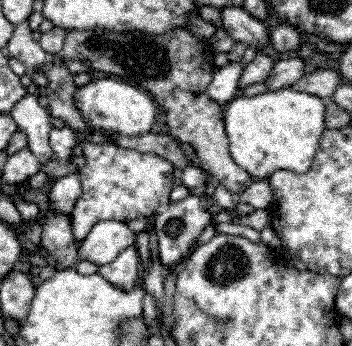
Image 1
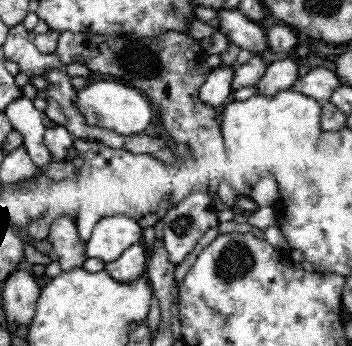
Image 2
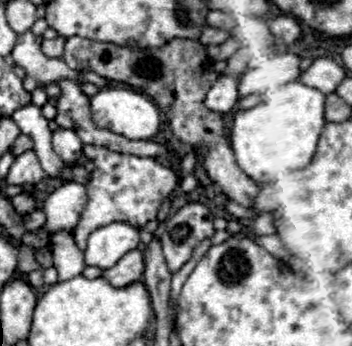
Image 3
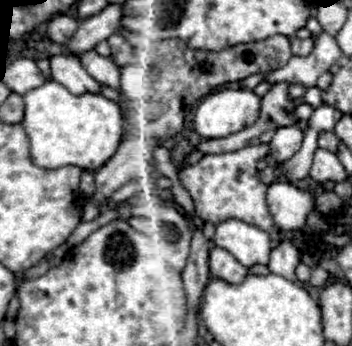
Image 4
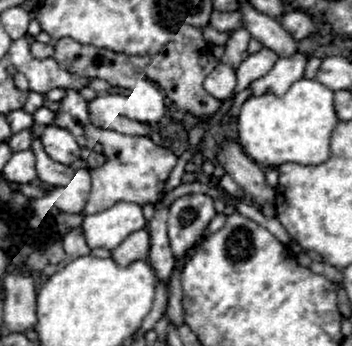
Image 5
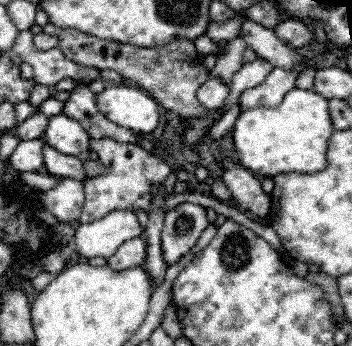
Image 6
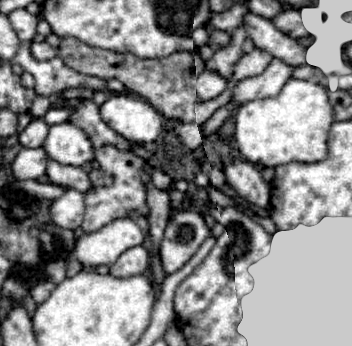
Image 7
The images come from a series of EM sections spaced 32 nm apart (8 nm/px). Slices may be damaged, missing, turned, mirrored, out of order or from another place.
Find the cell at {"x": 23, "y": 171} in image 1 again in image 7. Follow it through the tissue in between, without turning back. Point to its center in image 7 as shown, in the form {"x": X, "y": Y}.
{"x": 30, "y": 164}

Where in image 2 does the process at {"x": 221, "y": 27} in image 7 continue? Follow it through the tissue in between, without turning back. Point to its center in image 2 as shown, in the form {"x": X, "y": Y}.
{"x": 199, "y": 30}

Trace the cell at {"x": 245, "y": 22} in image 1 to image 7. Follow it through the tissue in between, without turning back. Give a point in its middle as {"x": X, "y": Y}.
{"x": 266, "y": 36}

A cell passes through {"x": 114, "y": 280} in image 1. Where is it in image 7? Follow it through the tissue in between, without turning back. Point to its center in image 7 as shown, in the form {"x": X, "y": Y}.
{"x": 134, "y": 261}

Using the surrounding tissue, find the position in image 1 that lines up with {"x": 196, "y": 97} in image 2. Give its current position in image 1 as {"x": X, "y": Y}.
{"x": 201, "y": 96}

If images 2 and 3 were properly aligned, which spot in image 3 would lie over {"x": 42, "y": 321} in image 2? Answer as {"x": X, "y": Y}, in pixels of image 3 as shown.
{"x": 39, "y": 329}

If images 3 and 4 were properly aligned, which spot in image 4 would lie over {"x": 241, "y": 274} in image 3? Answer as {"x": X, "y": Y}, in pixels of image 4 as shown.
{"x": 112, "y": 261}

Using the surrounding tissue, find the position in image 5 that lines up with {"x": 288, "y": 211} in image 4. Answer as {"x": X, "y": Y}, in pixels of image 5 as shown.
{"x": 69, "y": 196}

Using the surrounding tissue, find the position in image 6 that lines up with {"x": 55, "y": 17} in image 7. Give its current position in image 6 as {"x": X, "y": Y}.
{"x": 54, "y": 8}

